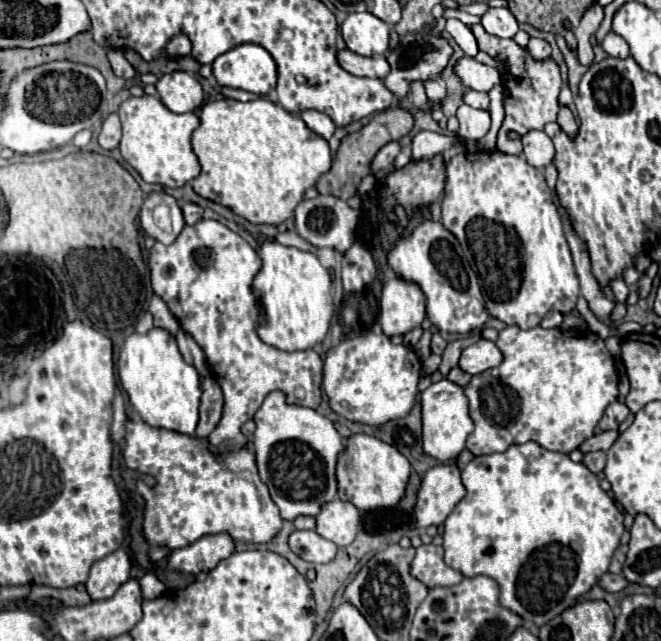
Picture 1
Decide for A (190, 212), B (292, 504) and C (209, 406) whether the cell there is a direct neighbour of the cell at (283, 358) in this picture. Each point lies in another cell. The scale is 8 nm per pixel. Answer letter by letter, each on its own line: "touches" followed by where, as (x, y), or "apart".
A: touches (194, 223)
B: touches (286, 402)
C: touches (223, 404)

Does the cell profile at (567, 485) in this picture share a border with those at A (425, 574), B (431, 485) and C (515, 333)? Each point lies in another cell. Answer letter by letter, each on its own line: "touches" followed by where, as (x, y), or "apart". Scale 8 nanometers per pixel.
A: touches (450, 566)
B: touches (460, 499)
C: touches (522, 443)

